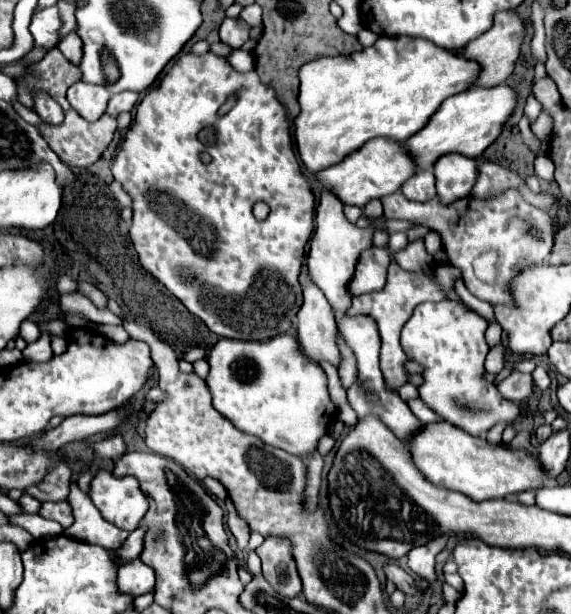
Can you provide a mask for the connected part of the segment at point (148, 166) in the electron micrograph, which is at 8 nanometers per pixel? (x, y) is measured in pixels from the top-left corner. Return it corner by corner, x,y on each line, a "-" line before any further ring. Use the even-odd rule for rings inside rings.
213,53
181,55
163,81
147,91
137,105
133,127
127,131
111,171
133,197
133,225
129,235
141,265
195,317
213,333
229,339
265,341
289,331
303,301
299,273
305,245
315,229
315,195
295,157
287,111
277,101
275,91
261,83
255,71
237,73
225,57
-
233,93
237,95
233,109
219,117
219,107
-
205,127
215,129
213,145
203,145
197,137
-
201,153
207,153
211,159
205,163
-
257,201
265,201
271,207
265,221
253,217
251,209
-
215,231
221,245
231,247
231,253
215,253

